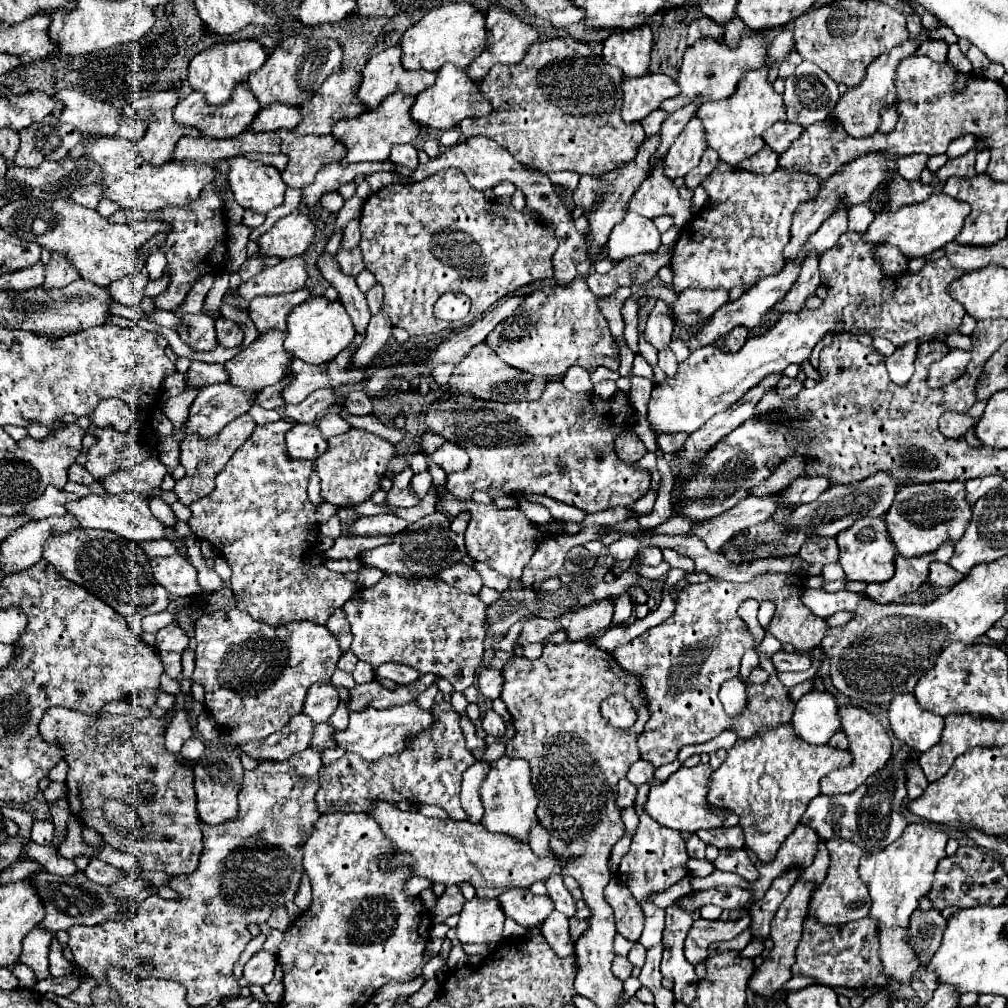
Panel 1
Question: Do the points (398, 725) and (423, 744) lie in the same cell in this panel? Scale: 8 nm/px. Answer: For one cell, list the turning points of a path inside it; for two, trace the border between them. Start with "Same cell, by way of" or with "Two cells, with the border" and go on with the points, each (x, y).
Two cells, with the border (378, 760), (379, 758), (402, 752), (419, 734), (430, 730), (436, 720), (431, 712)

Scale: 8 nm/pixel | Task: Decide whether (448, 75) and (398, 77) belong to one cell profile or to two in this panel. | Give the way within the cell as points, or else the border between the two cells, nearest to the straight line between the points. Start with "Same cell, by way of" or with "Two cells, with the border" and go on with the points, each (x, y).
Two cells, with the border (416, 97), (421, 92), (424, 92), (427, 88), (433, 86), (437, 79), (436, 71)

